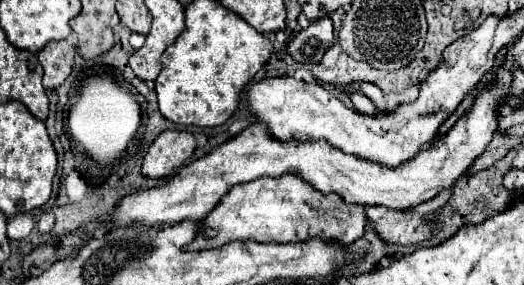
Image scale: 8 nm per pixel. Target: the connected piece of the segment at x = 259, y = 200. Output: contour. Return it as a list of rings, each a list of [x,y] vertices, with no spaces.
[[[285,175],[279,179],[263,177],[245,185],[235,185],[229,195],[205,217],[203,227],[215,229],[215,237],[205,237],[197,233],[191,251],[221,247],[231,241],[257,241],[257,243],[295,243],[311,237],[333,239],[343,245],[363,237],[367,225],[367,209],[359,205],[345,203],[339,195],[323,195],[313,185],[301,181],[299,177]]]

